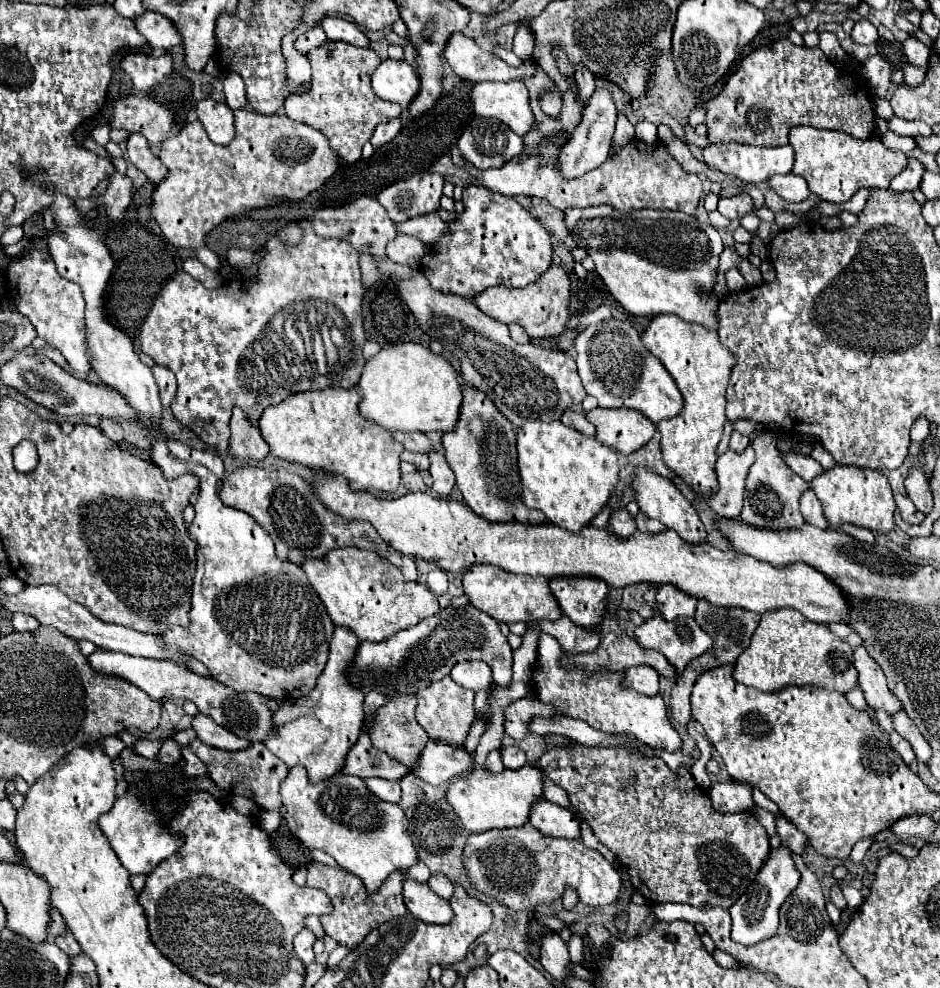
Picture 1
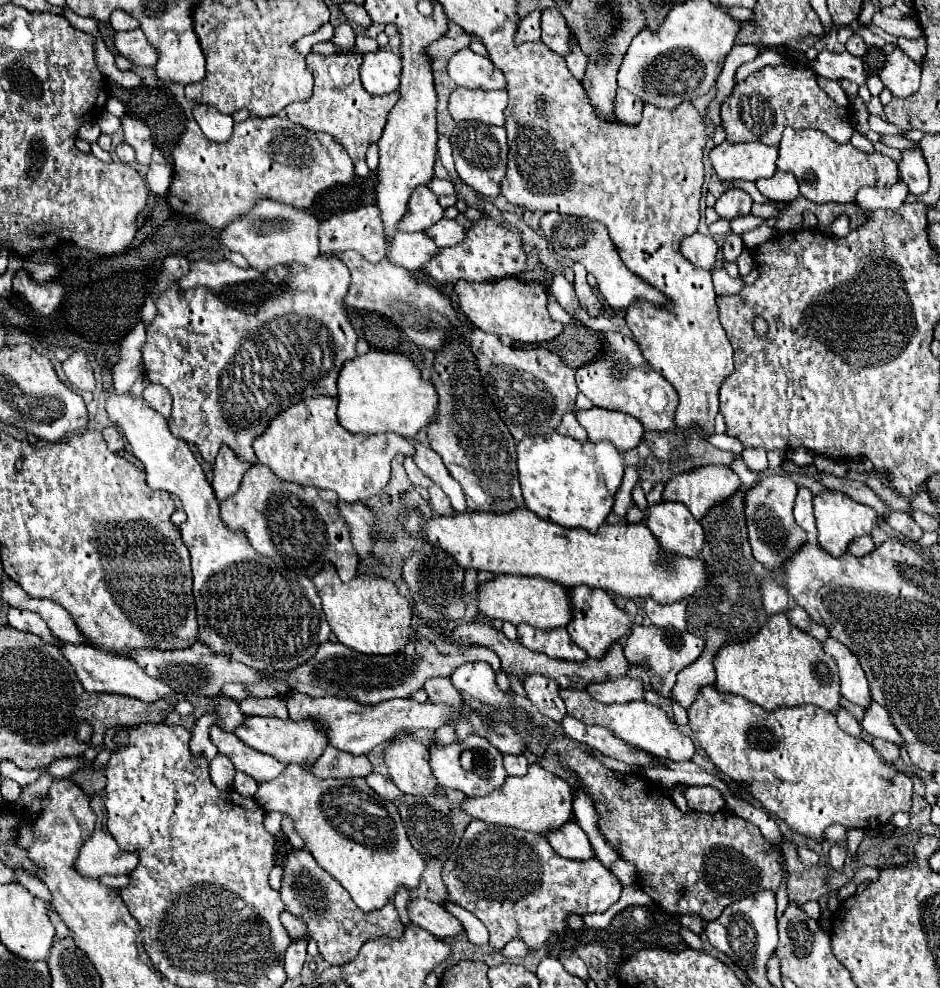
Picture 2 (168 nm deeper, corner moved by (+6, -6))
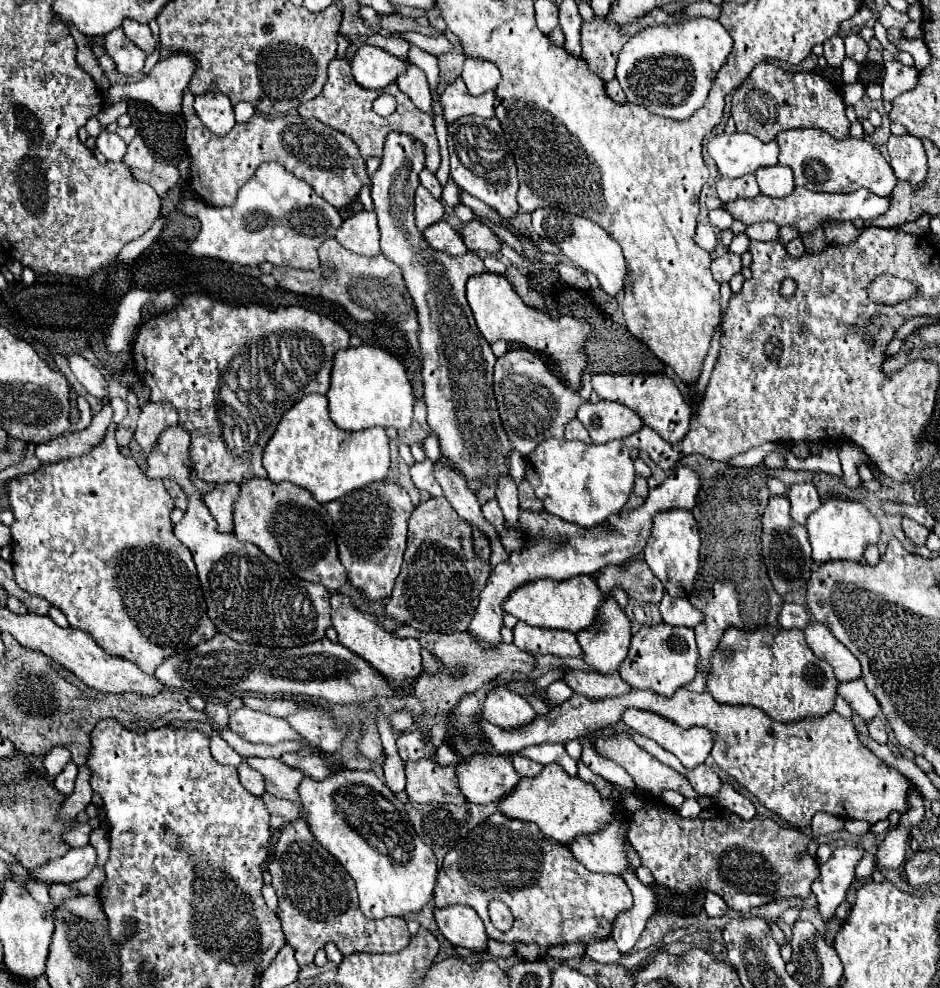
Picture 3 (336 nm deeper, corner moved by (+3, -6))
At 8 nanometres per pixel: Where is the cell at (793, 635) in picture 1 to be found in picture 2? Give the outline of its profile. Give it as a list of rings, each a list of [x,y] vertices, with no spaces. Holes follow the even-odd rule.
[[[772,614],[768,624],[742,646],[724,644],[724,648],[720,648],[716,656],[716,688],[720,692],[744,696],[766,710],[814,704],[836,712],[842,698],[836,660],[824,650],[820,640],[792,626],[786,614]]]

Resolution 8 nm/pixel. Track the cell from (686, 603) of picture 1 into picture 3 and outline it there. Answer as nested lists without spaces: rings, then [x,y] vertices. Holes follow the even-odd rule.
[[[667,592],[663,594],[659,610],[661,610],[663,622],[671,626],[695,628],[699,622],[703,622],[703,612],[697,610],[687,598],[671,598]]]

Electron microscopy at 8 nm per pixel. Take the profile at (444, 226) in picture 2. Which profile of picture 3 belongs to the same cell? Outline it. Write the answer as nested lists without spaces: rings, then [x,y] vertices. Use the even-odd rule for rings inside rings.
[[[473,220],[471,224],[463,224],[463,230],[461,230],[461,236],[463,240],[467,242],[467,248],[469,250],[475,250],[475,252],[487,252],[487,254],[497,254],[501,252],[501,238],[491,230],[487,228],[485,224]]]

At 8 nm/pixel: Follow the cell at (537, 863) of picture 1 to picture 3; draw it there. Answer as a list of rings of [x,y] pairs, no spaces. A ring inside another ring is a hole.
[[[495,812],[473,828],[443,860],[435,888],[435,906],[445,908],[451,904],[475,908],[493,940],[557,946],[573,942],[593,944],[609,938],[613,920],[633,906],[633,896],[621,876],[603,876],[587,870],[567,846],[543,836],[535,824]],[[491,900],[501,900],[511,908],[515,922],[509,932],[499,932],[491,924],[487,914]]]

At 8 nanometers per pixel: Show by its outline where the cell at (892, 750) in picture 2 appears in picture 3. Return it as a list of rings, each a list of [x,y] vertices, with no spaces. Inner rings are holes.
[[[875,716],[875,718],[871,718],[871,720],[867,722],[867,730],[869,730],[869,736],[871,736],[875,742],[887,744],[887,730],[885,730],[885,724],[883,724],[883,720],[881,720],[879,716]]]

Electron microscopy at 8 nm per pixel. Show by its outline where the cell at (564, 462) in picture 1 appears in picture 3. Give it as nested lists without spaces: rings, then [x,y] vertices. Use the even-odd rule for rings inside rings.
[[[545,440],[525,458],[527,480],[543,500],[549,514],[591,528],[611,514],[619,514],[633,490],[635,468],[621,440],[605,444],[583,444],[577,440]]]

